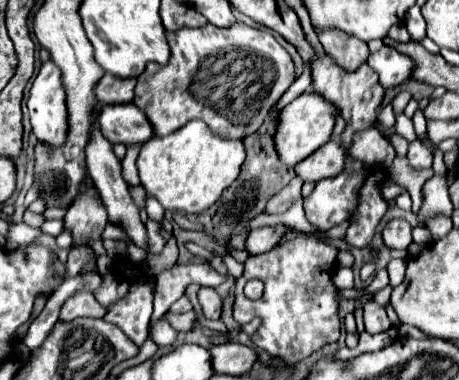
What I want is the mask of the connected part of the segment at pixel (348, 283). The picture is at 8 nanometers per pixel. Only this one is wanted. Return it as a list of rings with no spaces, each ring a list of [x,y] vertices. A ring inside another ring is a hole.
[[[343,267],[338,268],[331,276],[331,279],[339,289],[352,289],[354,288],[354,281],[352,279],[352,268]]]

